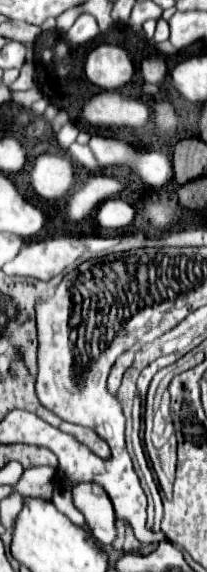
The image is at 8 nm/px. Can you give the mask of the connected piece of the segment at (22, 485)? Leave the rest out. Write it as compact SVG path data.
M34 467L26 469L16 489L24 493L26 497L40 497L40 499L52 499L54 491L54 477L56 471L50 467Z

